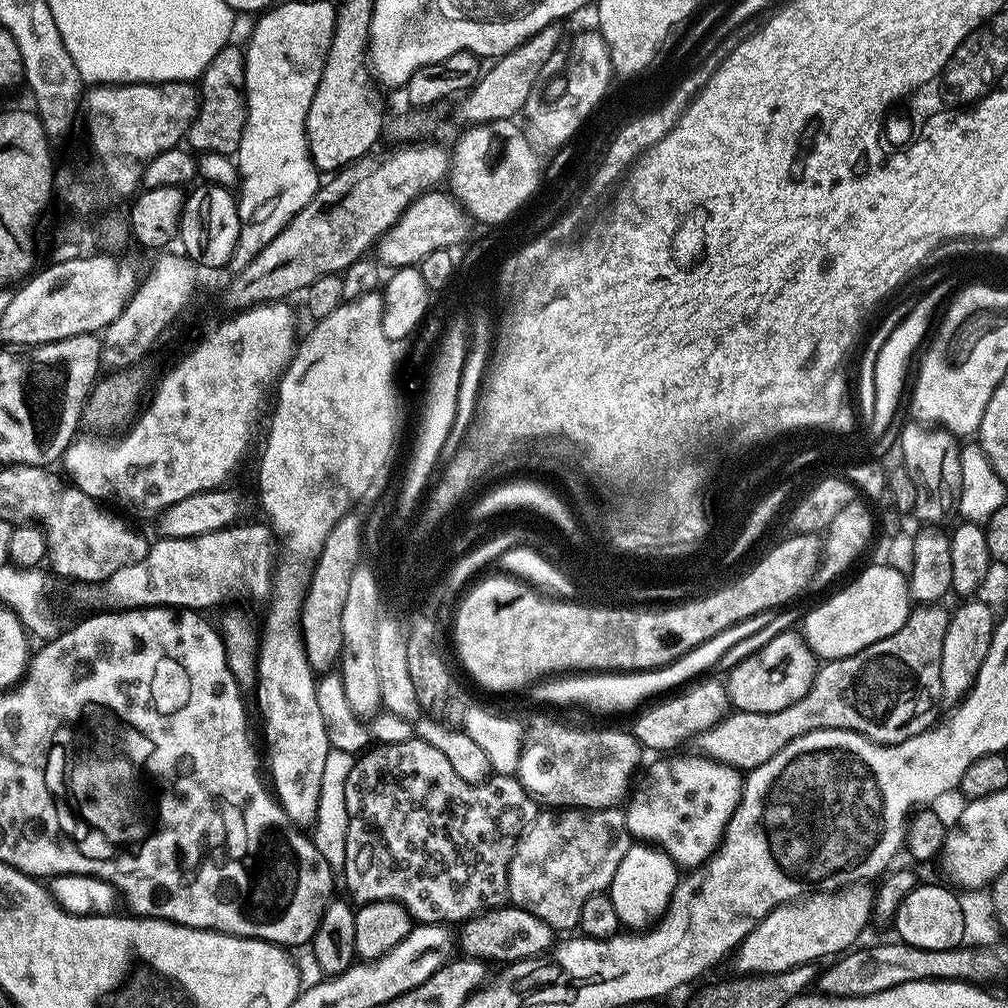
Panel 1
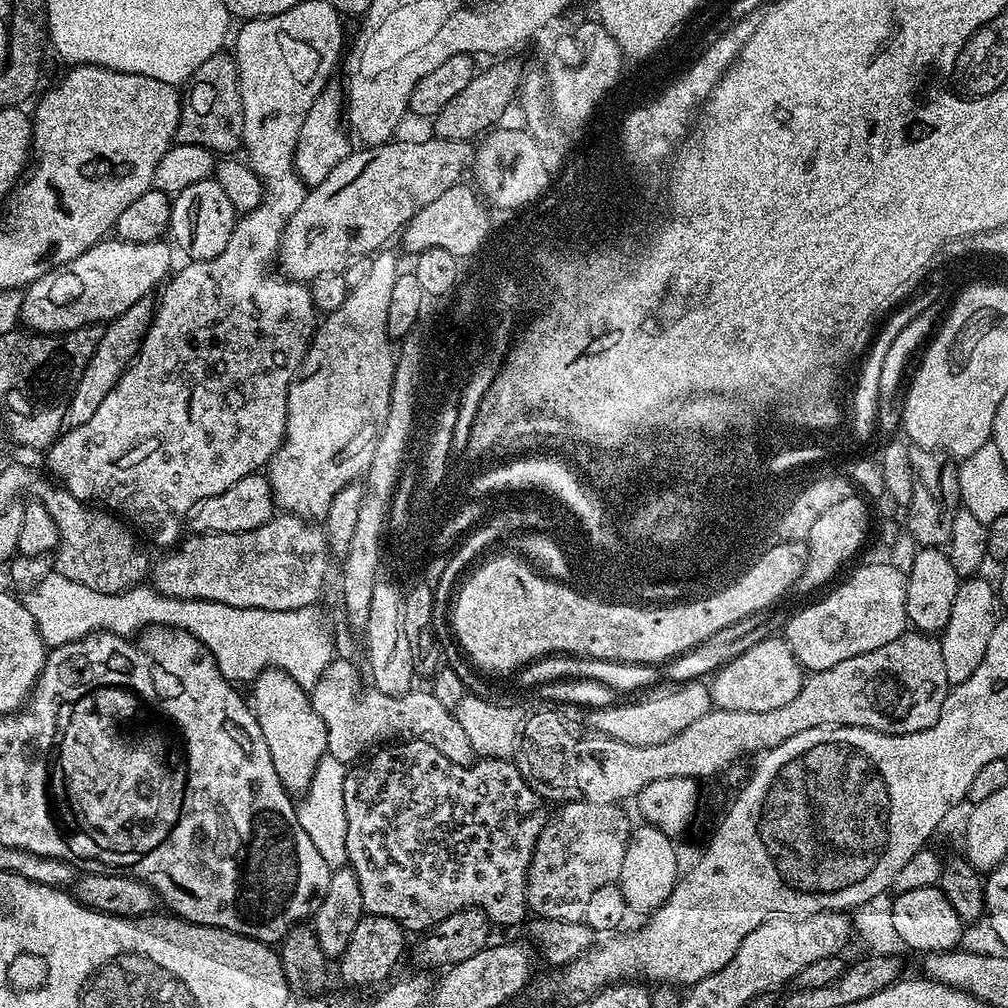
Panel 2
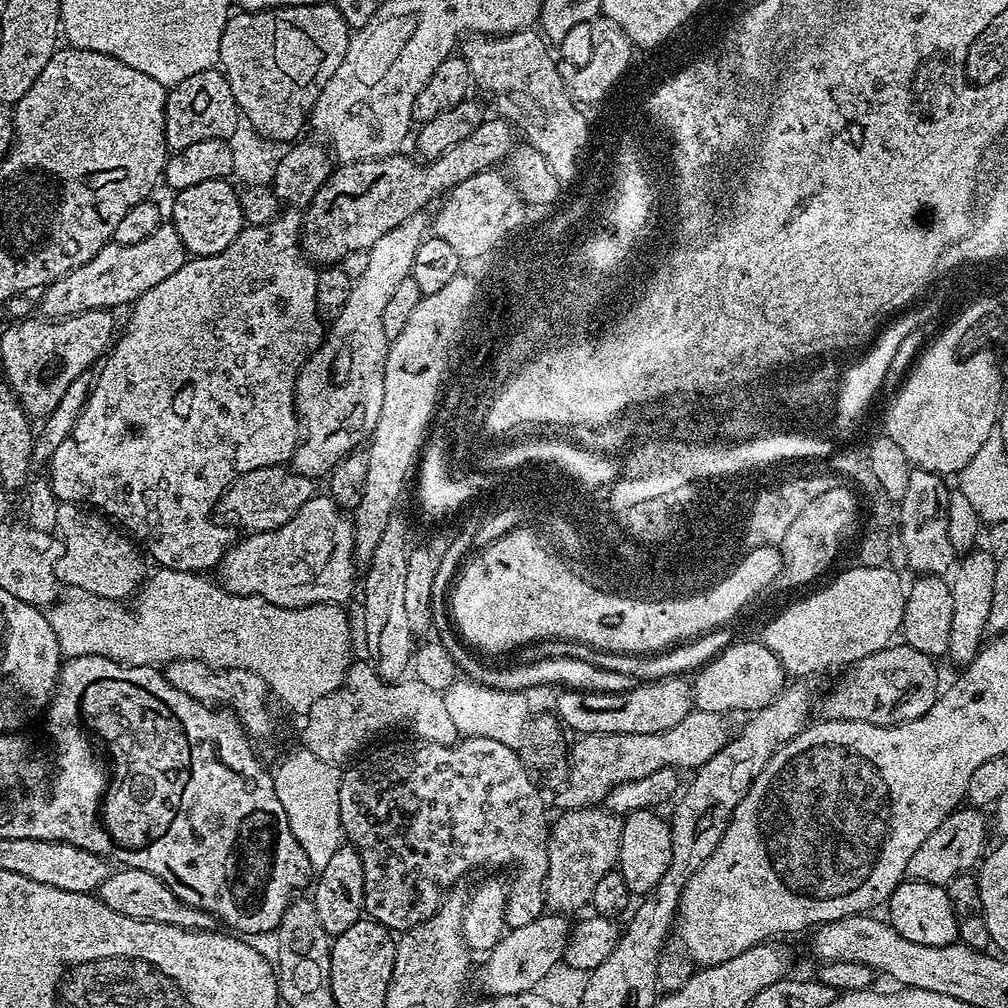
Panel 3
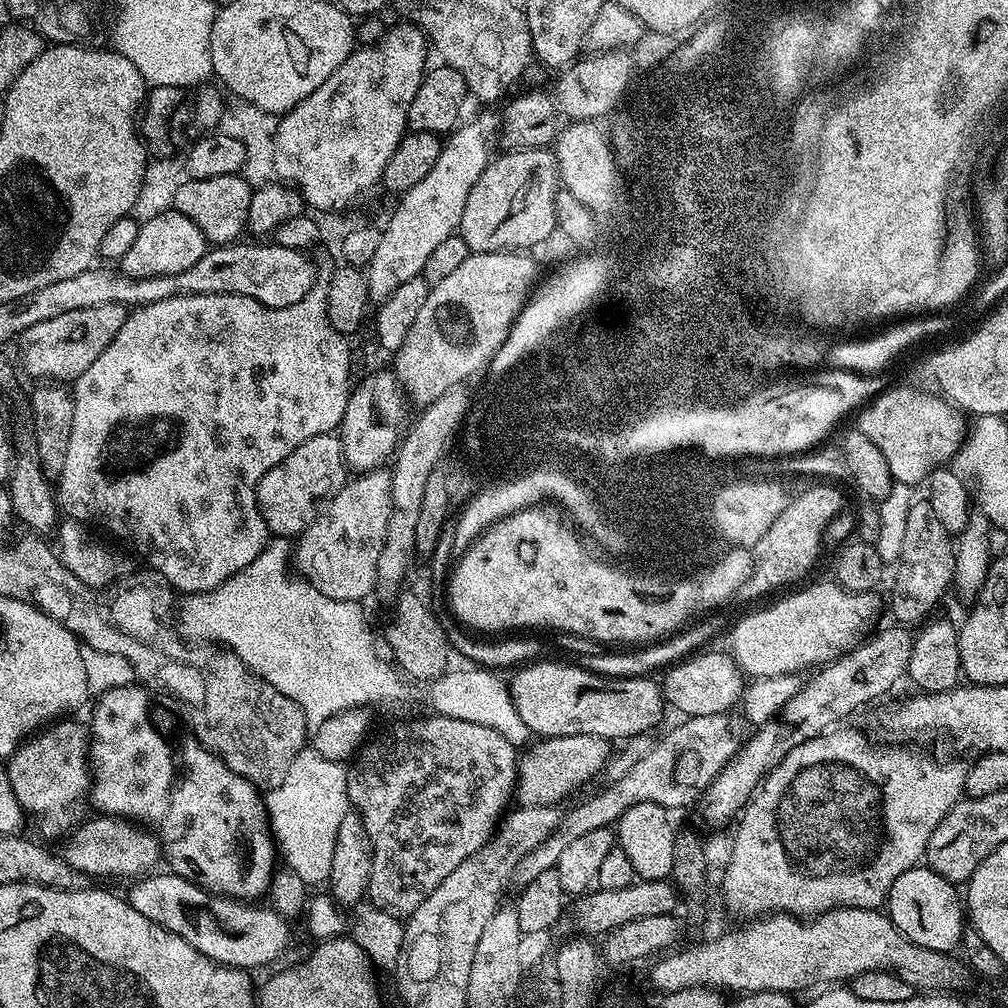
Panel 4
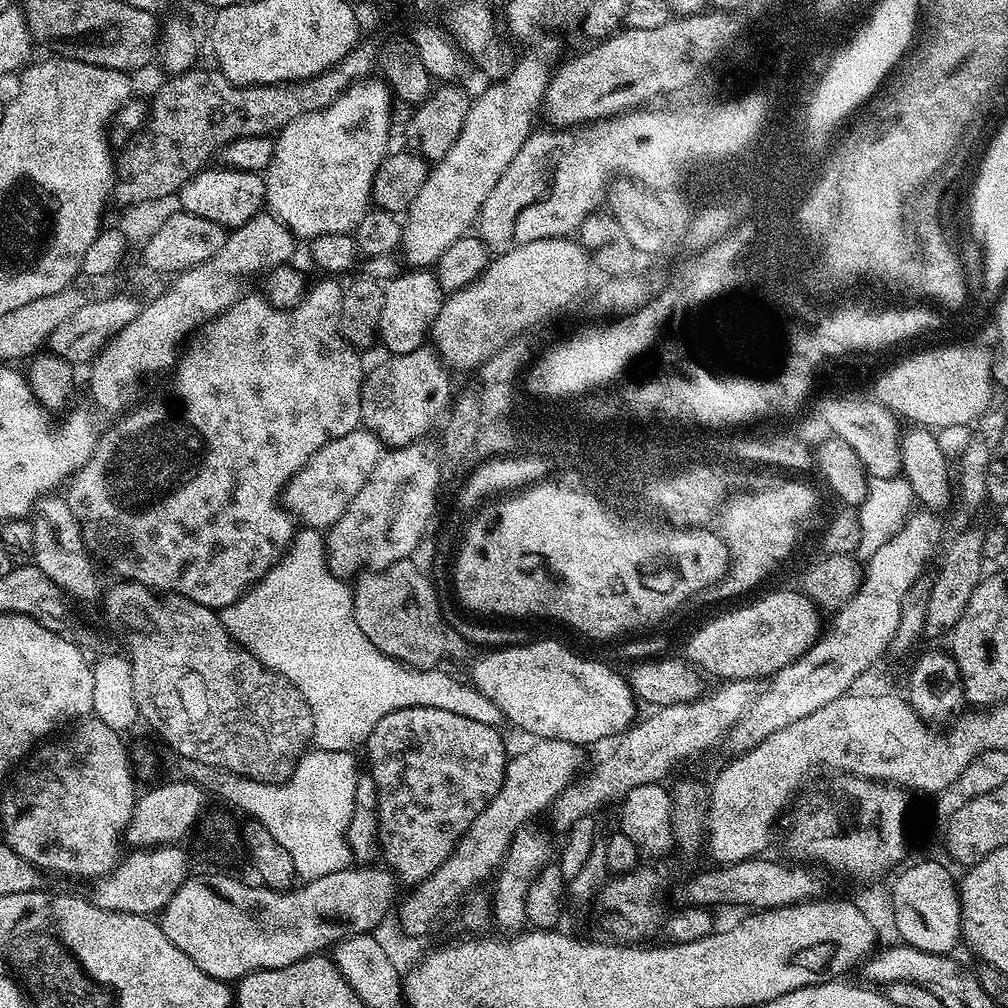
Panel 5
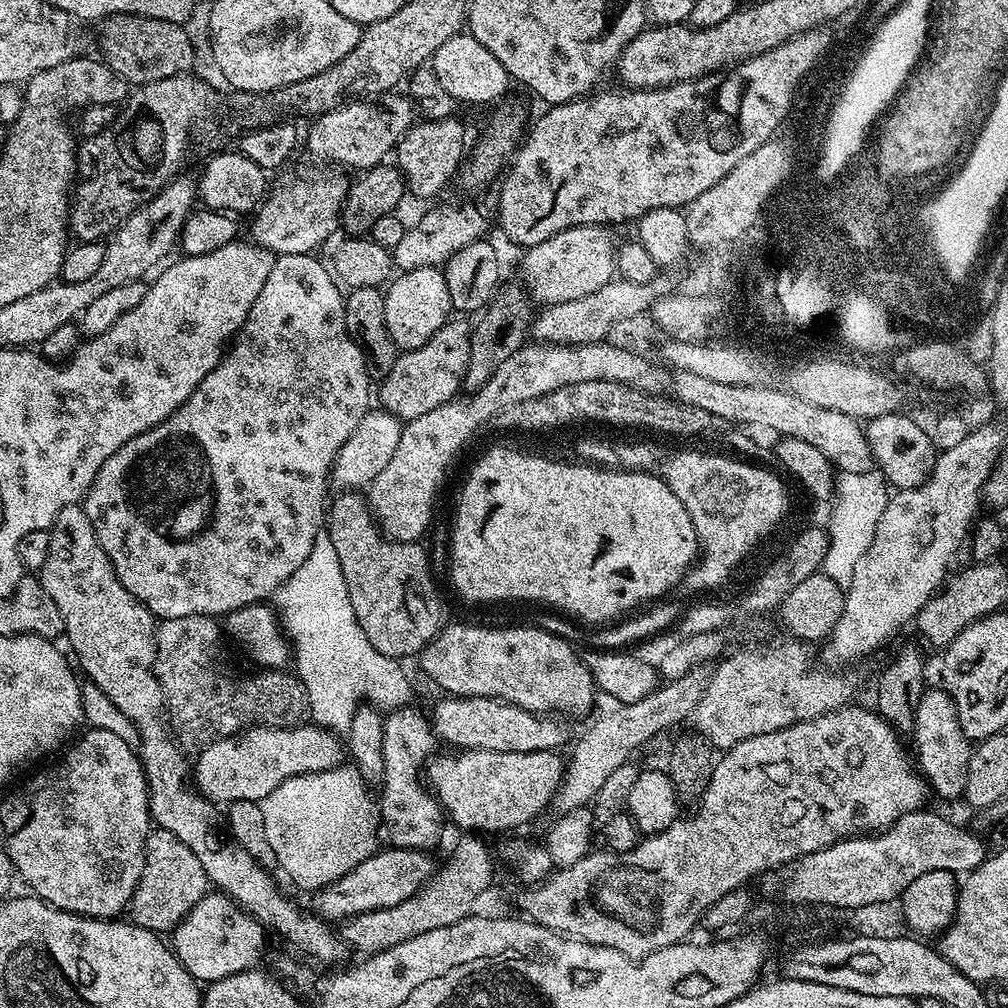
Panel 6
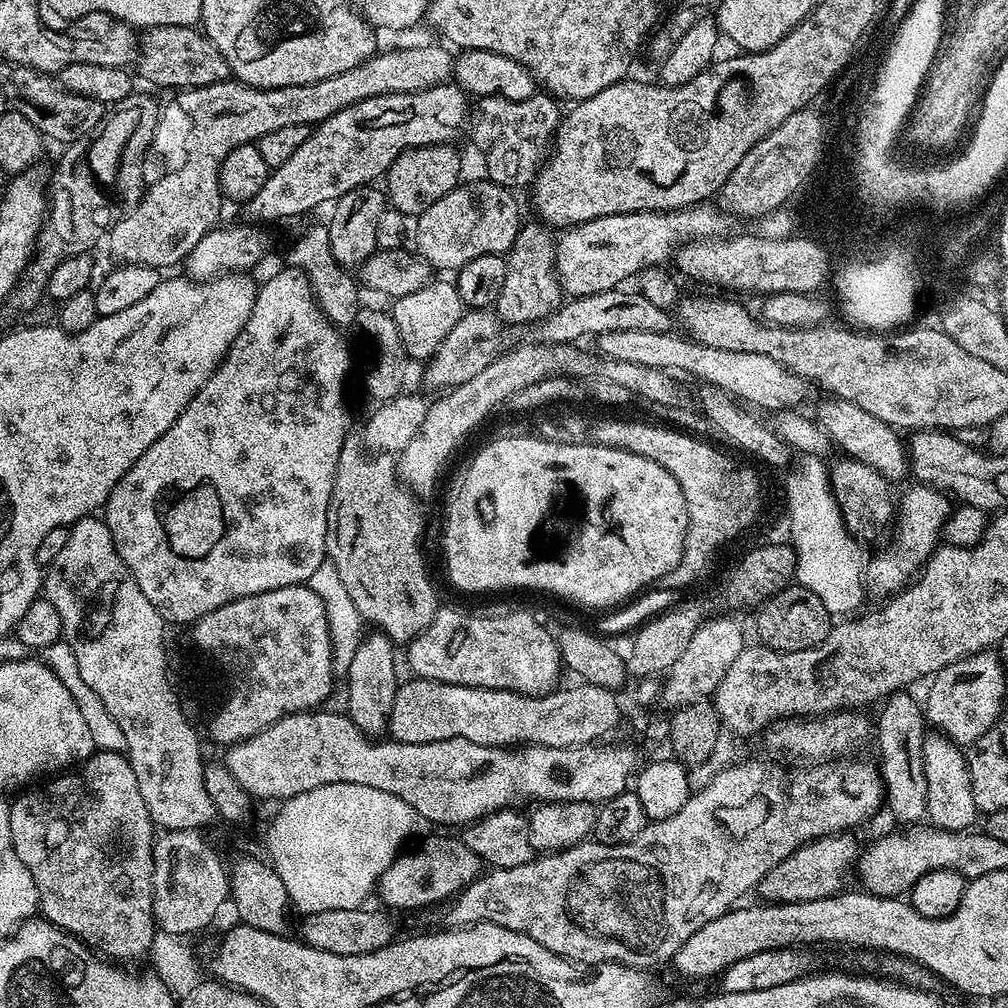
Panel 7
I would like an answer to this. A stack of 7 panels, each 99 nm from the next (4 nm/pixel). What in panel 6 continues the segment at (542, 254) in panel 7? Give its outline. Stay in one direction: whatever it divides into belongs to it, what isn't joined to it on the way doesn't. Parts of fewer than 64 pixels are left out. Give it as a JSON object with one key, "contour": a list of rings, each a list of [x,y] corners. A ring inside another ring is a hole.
{"contour":[[[503,285],[488,302],[478,324],[471,329],[470,360],[466,366],[461,387],[469,392],[481,389],[494,371],[506,362],[510,355],[523,347],[534,318],[534,306],[527,291],[521,285]]]}

